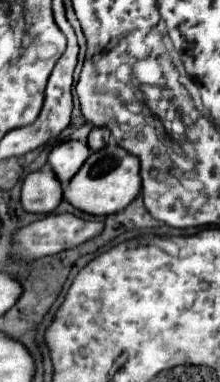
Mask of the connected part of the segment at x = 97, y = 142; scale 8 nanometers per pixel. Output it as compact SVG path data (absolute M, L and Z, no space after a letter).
M93 127L89 137L87 137L87 145L93 149L93 151L99 151L107 145L107 137L109 137L109 131L107 127Z

